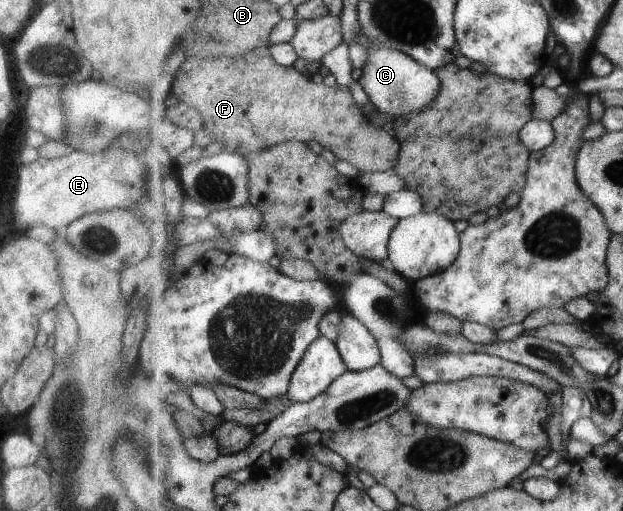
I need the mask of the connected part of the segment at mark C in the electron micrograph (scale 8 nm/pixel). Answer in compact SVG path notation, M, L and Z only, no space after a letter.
M363 29L362 34L355 37L355 43L363 46L368 53L368 60L362 68L362 75L358 82L376 109L394 115L394 117L407 116L412 112L422 112L443 89L443 81L436 70L403 51L377 48L363 33Z

